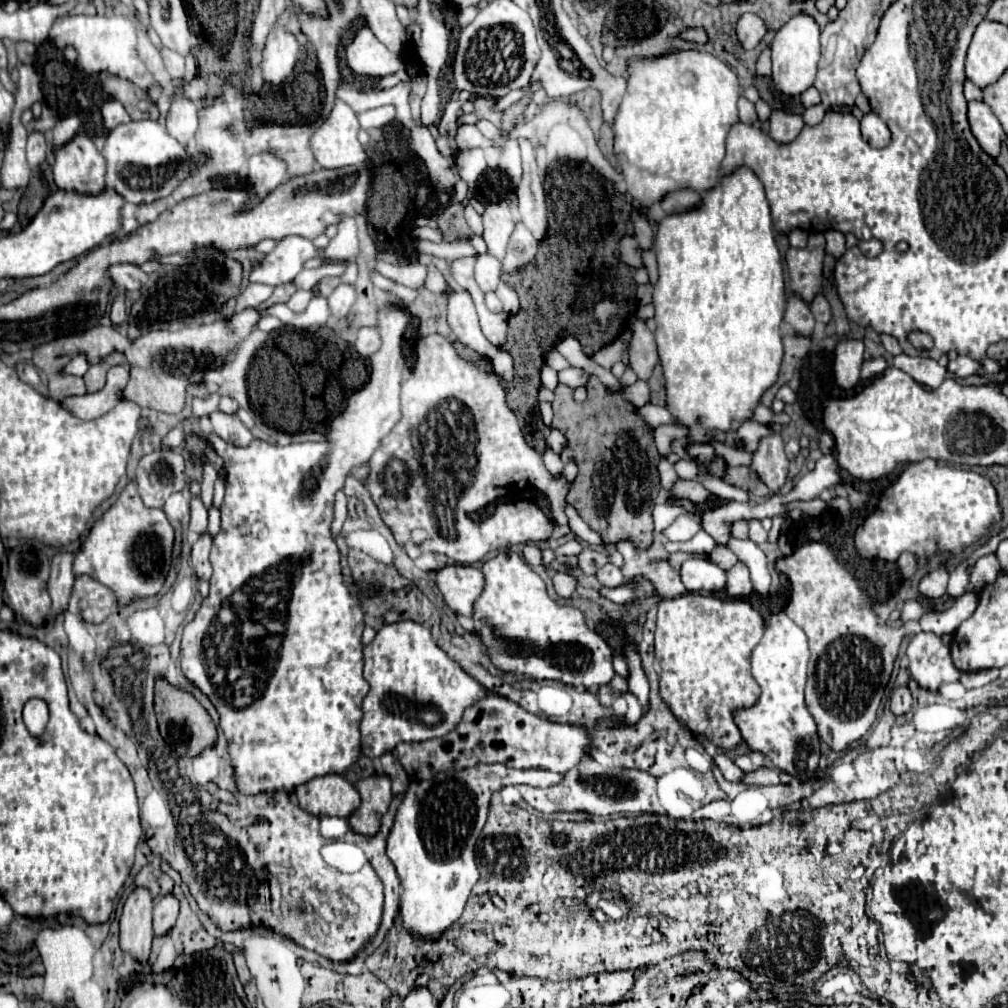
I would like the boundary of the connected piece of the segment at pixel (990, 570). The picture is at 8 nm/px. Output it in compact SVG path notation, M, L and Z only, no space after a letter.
M995 553L981 557L975 563L975 569L971 571L971 581L969 581L969 589L966 592L977 593L981 591L985 585L993 583L999 573L1001 573L1001 565L999 565Z

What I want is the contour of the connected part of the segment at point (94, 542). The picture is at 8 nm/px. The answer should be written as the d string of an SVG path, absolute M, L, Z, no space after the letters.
M129 481L117 501L89 529L89 535L75 555L73 571L75 575L85 573L113 589L119 603L129 603L135 597L151 597L161 591L171 567L171 547L173 527L165 513L145 507L137 493L137 483Z

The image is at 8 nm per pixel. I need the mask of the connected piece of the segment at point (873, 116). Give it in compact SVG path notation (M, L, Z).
M873 111L863 115L863 119L861 119L861 135L871 147L877 147L877 149L885 147L889 143L889 139L891 139L891 133L889 133L885 121Z

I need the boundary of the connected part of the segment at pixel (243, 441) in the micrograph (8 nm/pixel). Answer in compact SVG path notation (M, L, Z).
M215 411L215 413L209 415L209 419L211 419L211 425L213 425L213 431L221 439L225 439L233 445L247 445L253 439L251 431L241 423L241 419L237 415Z

